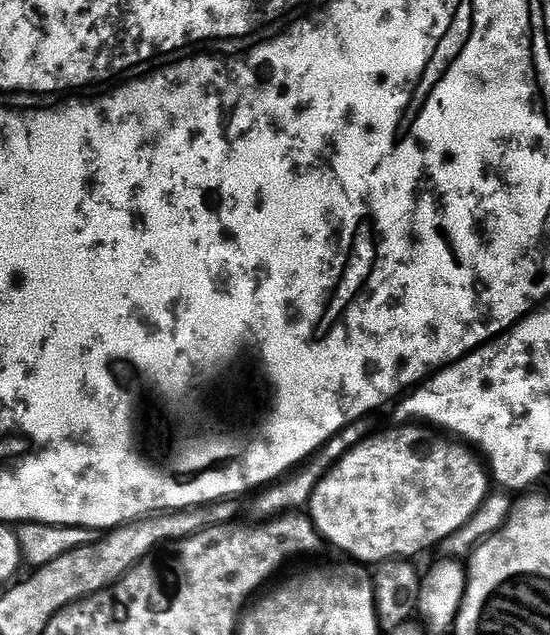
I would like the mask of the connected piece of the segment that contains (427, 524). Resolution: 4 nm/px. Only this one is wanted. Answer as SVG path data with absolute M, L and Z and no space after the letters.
M403 425L398 429L400 431L376 434L358 443L319 482L309 504L309 518L315 522L320 536L363 565L378 565L391 559L411 561L416 558L414 555L438 543L446 544L449 536L471 520L489 494L488 468L470 446L419 425Z

